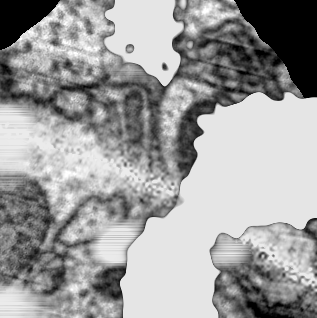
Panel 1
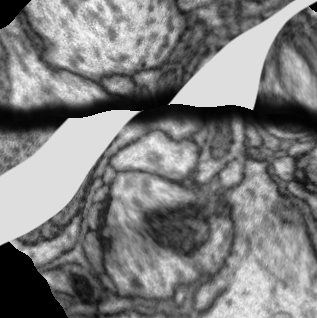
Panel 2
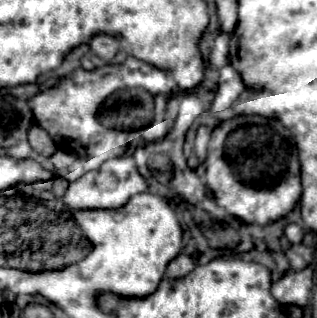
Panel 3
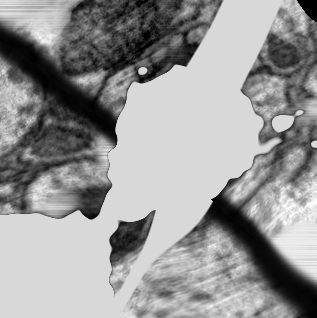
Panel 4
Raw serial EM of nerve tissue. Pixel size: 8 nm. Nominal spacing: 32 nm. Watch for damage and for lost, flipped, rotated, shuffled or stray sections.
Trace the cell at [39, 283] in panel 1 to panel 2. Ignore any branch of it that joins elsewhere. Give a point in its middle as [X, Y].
[95, 214]

